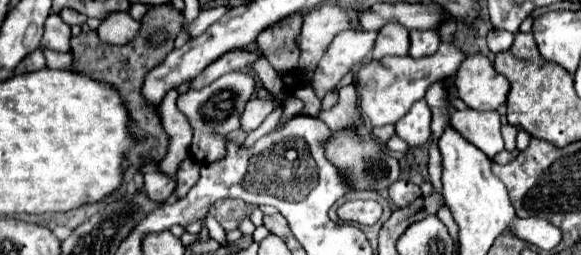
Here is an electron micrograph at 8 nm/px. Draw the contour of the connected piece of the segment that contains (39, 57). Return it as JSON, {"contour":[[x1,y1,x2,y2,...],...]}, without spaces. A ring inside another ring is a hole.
{"contour":[[40,49,30,53,30,57,26,57,26,61,22,61,22,65,18,65,16,73,32,73,38,69,46,67,45,57]]}

